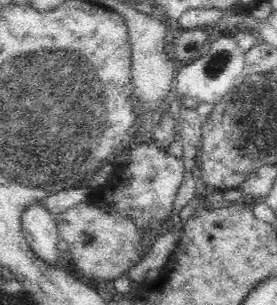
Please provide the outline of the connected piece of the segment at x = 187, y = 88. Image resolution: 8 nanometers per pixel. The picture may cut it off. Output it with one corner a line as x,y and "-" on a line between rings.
234,35
219,37
213,43
206,45
202,55
192,63
185,66
178,66
174,79
175,93
173,107
182,95
194,98
197,102
209,103
215,106
227,93
233,83
243,75
245,67
245,51
241,49

